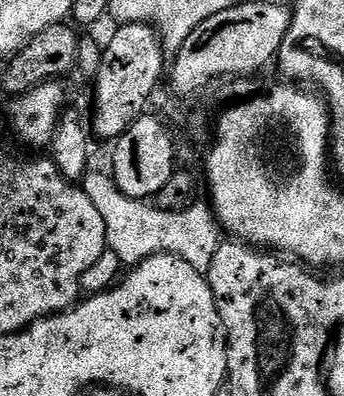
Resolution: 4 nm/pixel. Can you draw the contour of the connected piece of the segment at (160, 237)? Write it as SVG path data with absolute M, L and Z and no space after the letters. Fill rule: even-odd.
M94 168L82 177L80 187L104 221L107 251L126 264L125 267L135 268L152 257L170 255L186 261L196 272L204 274L210 268L220 237L216 232L216 217L207 201L196 200L177 211L163 210L145 201L128 198L109 173L104 174Z

